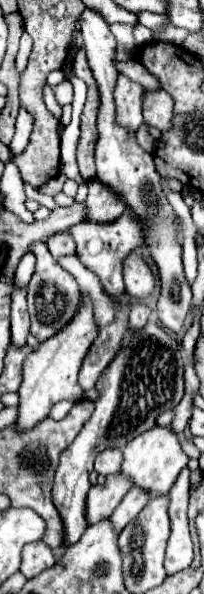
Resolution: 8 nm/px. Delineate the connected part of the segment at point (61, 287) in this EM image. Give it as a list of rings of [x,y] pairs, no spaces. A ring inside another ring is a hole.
[[[42,242],[34,244],[30,252],[36,254],[36,258],[38,258],[36,270],[28,284],[28,313],[32,320],[30,332],[38,338],[38,342],[46,342],[54,334],[58,334],[76,316],[76,312],[82,304],[82,294],[80,294],[78,282],[72,278],[72,274],[68,274],[64,268],[60,268],[60,264],[48,252],[46,244],[42,244]],[[48,282],[56,282],[56,284],[48,284]]]

